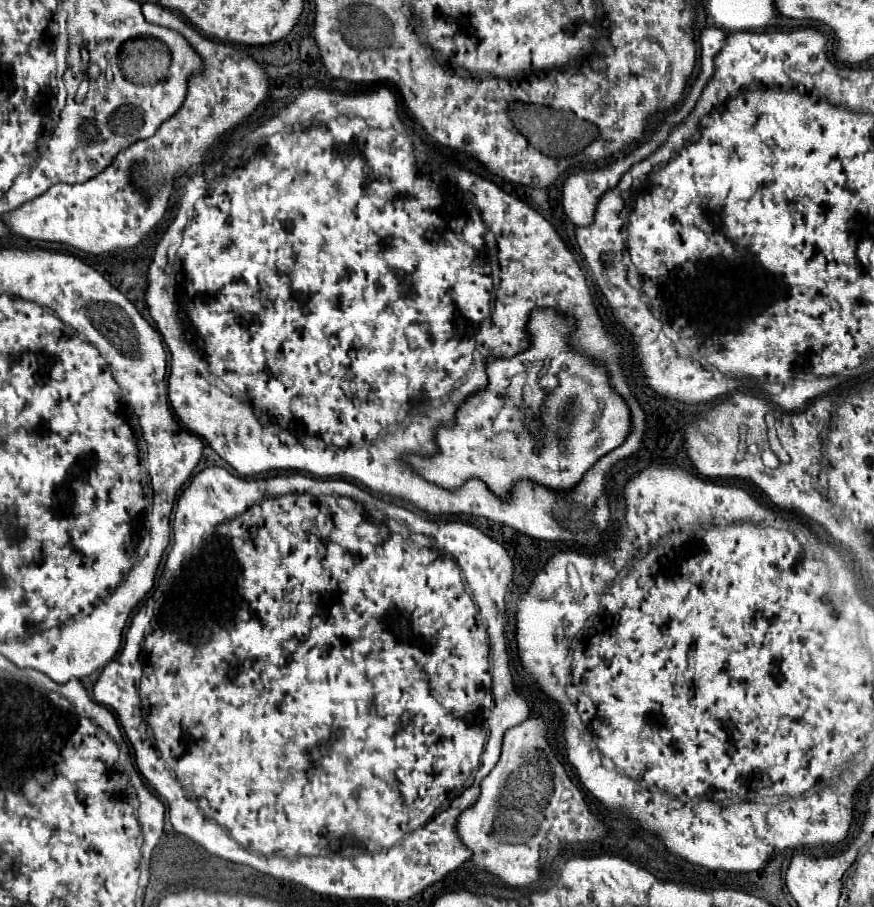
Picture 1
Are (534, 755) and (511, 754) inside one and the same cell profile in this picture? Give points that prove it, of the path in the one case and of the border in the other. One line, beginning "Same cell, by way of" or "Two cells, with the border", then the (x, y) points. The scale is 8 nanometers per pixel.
Same cell, by way of (523, 760)

